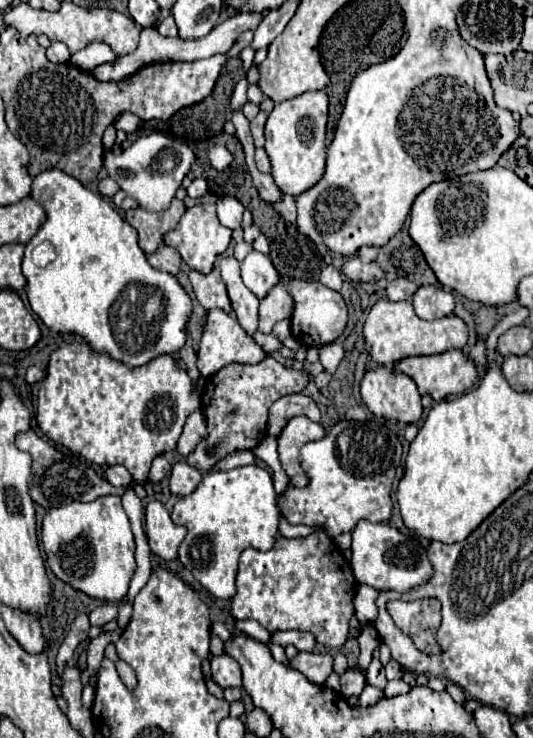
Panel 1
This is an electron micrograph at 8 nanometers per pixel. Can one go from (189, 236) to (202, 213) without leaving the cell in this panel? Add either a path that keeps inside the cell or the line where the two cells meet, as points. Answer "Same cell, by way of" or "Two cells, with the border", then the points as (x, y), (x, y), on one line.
Same cell, by way of (194, 239)

